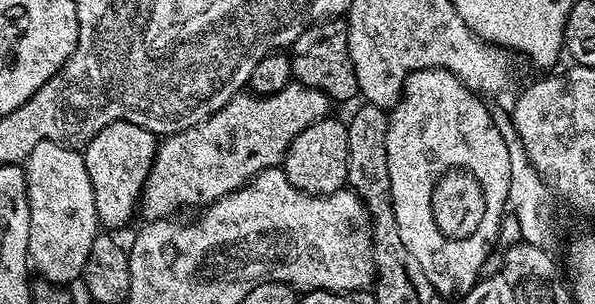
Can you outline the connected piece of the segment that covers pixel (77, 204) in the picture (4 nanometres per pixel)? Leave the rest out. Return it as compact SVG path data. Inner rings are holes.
M55 141L36 143L24 162L26 171L26 194L28 195L28 261L31 266L38 268L37 276L43 281L51 281L57 285L69 286L70 281L77 282L84 271L84 263L88 263L88 251L92 251L92 243L100 236L100 226L96 215L96 199L92 195L92 179L88 179L88 167L85 156L77 148L61 145Z

